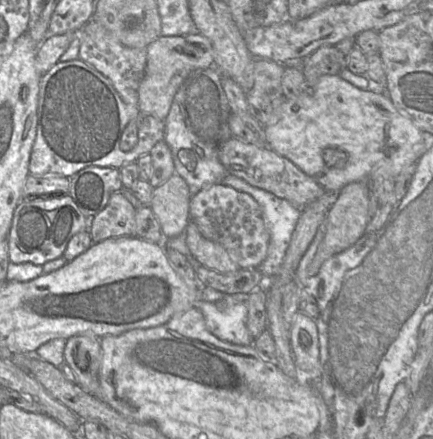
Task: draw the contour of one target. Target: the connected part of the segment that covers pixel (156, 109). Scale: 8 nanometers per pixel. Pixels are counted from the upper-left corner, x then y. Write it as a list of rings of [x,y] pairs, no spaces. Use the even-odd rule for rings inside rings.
[[[201,33],[186,36],[163,36],[153,41],[147,47],[147,64],[145,75],[139,86],[138,107],[143,113],[152,115],[160,120],[165,121],[173,98],[183,82],[184,78],[193,70],[213,67],[215,71],[220,71],[214,64],[214,53],[211,41]]]

